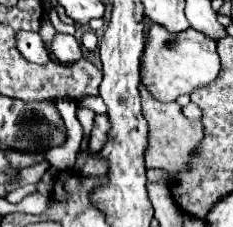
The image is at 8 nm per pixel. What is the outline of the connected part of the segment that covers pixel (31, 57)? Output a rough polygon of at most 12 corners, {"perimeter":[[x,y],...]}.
{"perimeter":[[17,32],[21,56],[47,64],[49,54],[37,32]]}

